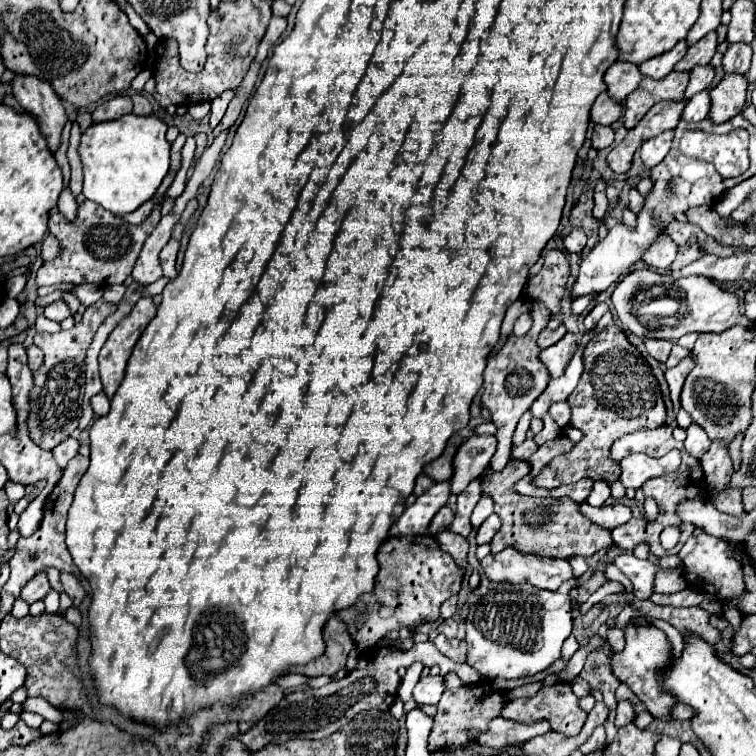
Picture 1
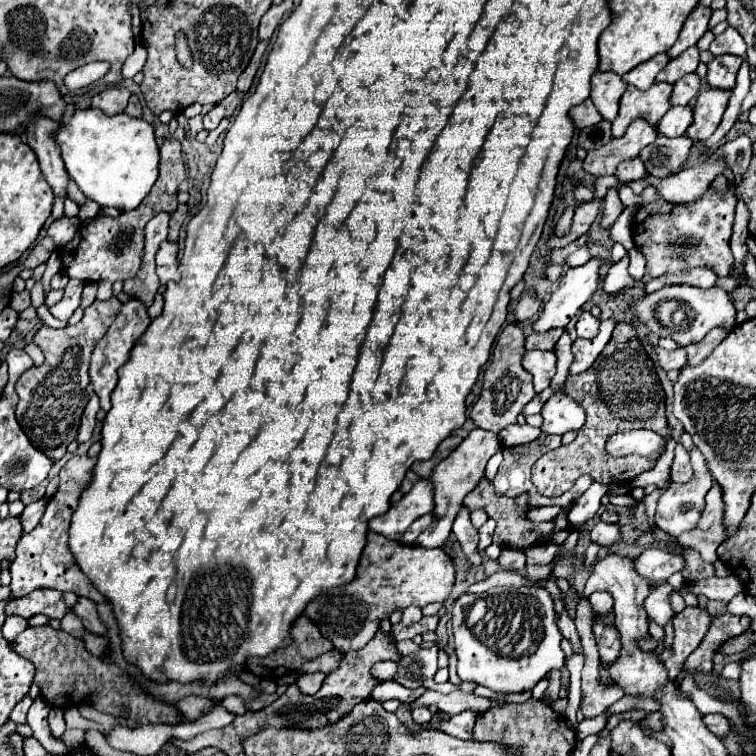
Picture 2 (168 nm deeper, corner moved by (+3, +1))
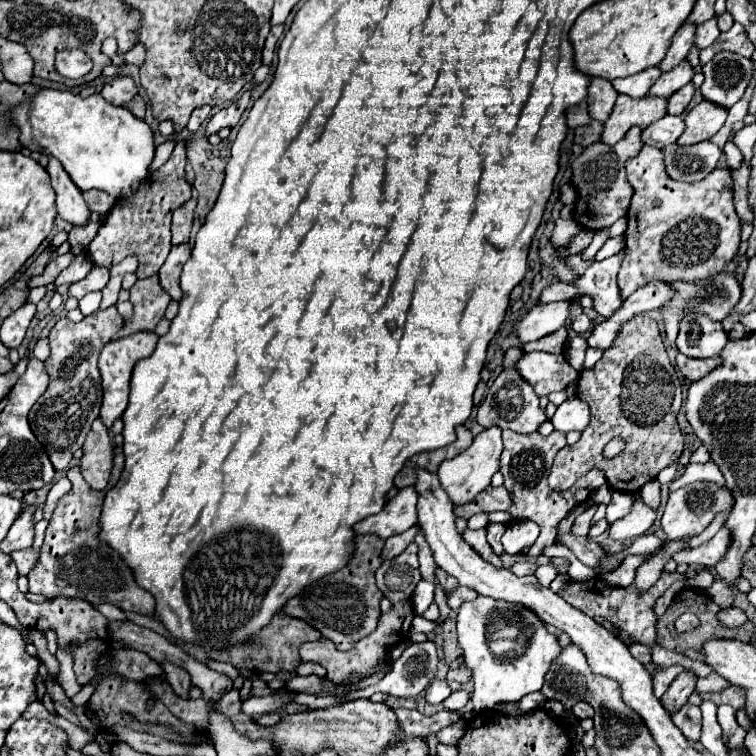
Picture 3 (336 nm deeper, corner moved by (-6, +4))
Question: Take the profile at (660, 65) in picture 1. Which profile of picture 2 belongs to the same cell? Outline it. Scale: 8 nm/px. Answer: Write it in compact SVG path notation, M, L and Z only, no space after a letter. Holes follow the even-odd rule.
M668 53L654 55L652 59L648 59L648 63L640 63L640 67L634 67L632 71L628 71L628 75L622 75L622 79L640 89L648 89L654 83L658 71L664 69L668 65L668 61L670 61Z

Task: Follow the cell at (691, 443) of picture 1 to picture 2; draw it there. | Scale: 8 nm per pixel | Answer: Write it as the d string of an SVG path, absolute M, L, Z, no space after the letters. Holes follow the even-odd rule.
M698 447L690 449L690 461L694 467L694 477L684 485L668 485L656 509L656 525L672 537L696 527L704 509L706 489L712 487L712 475Z

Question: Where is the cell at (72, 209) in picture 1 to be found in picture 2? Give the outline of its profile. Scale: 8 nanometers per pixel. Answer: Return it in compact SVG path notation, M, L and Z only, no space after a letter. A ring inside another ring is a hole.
M62 215L60 219L52 221L52 225L48 227L48 235L54 239L56 247L62 247L72 239L72 235L78 231L78 227L80 227L80 219L78 217Z

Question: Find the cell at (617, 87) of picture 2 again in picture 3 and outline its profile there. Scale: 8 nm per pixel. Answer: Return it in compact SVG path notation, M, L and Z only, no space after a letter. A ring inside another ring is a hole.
M593 78L587 88L587 104L589 104L589 116L593 120L605 122L609 118L609 112L613 110L617 92L613 90L609 80Z

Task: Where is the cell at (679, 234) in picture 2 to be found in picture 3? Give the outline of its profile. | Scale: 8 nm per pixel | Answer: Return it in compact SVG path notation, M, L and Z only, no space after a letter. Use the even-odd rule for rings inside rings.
M643 146L625 166L635 196L627 212L625 260L617 274L623 298L653 280L701 280L725 270L741 240L741 224L733 208L731 172L717 168L701 182L675 182L667 176L663 152L655 146Z

